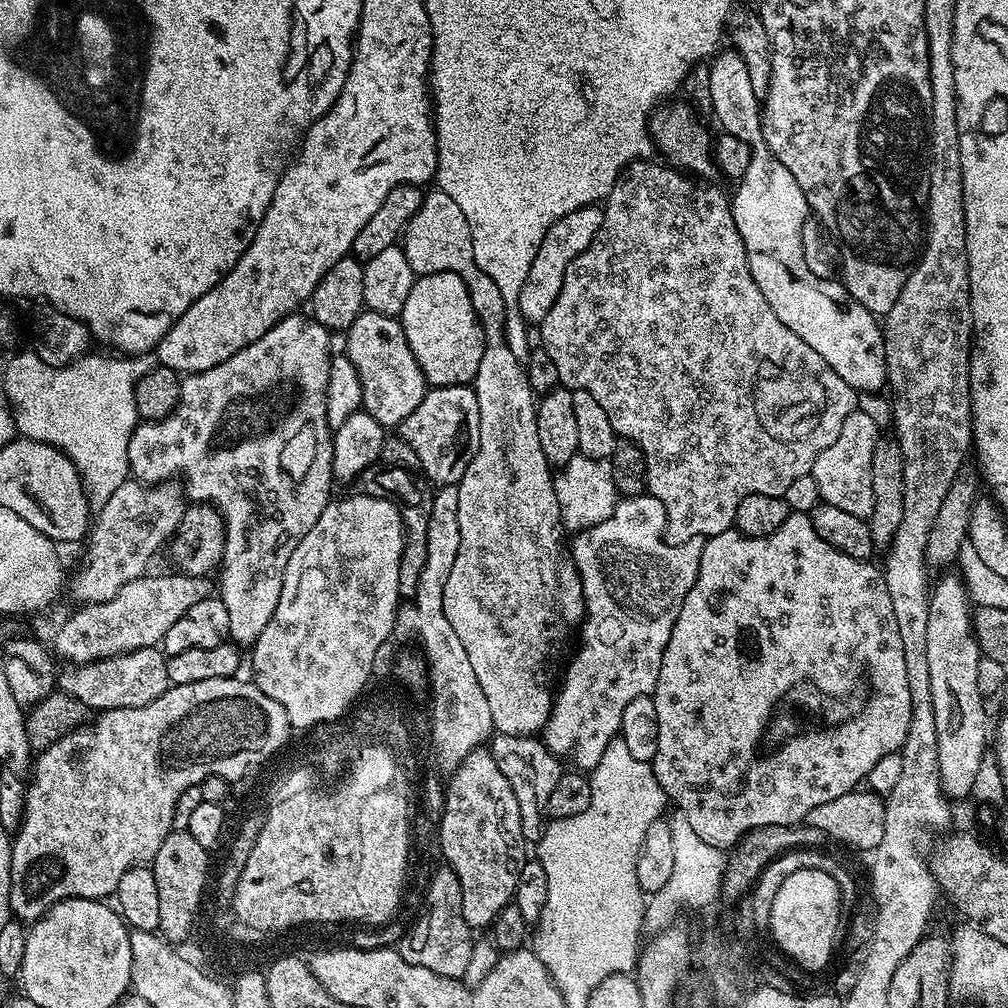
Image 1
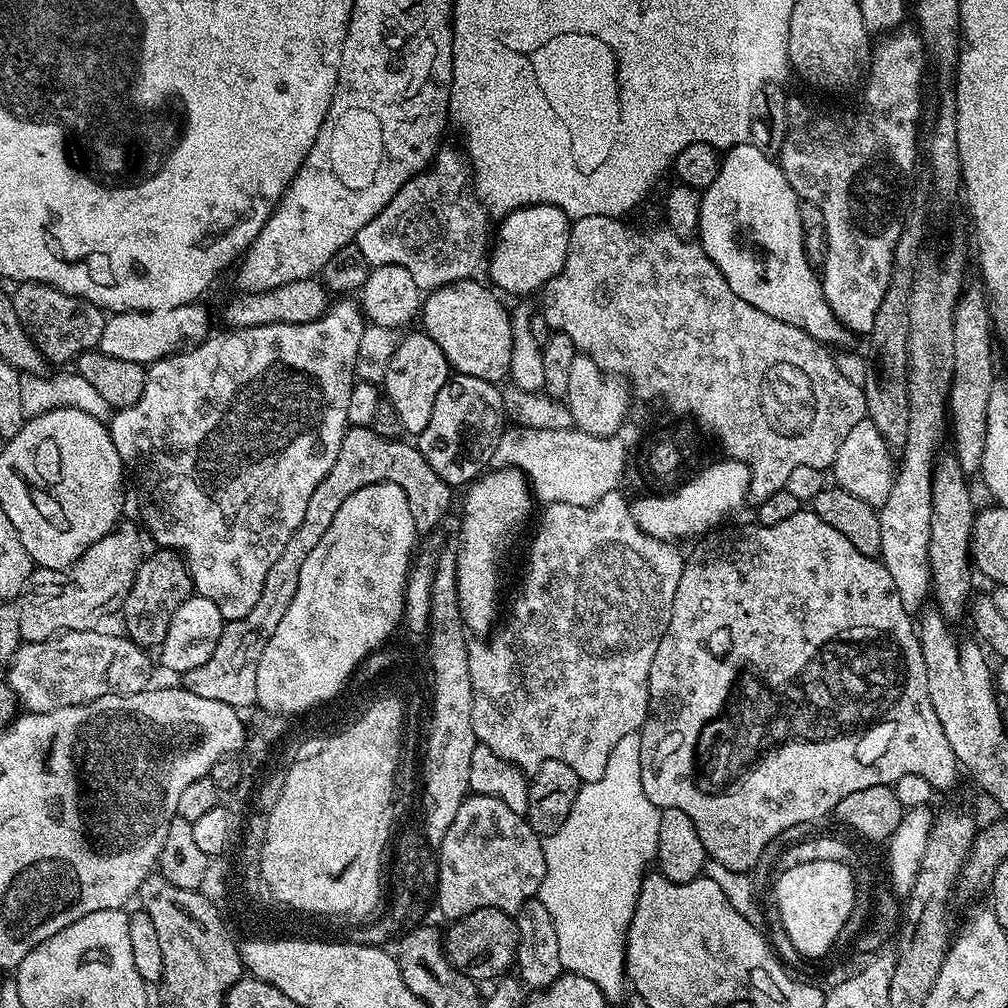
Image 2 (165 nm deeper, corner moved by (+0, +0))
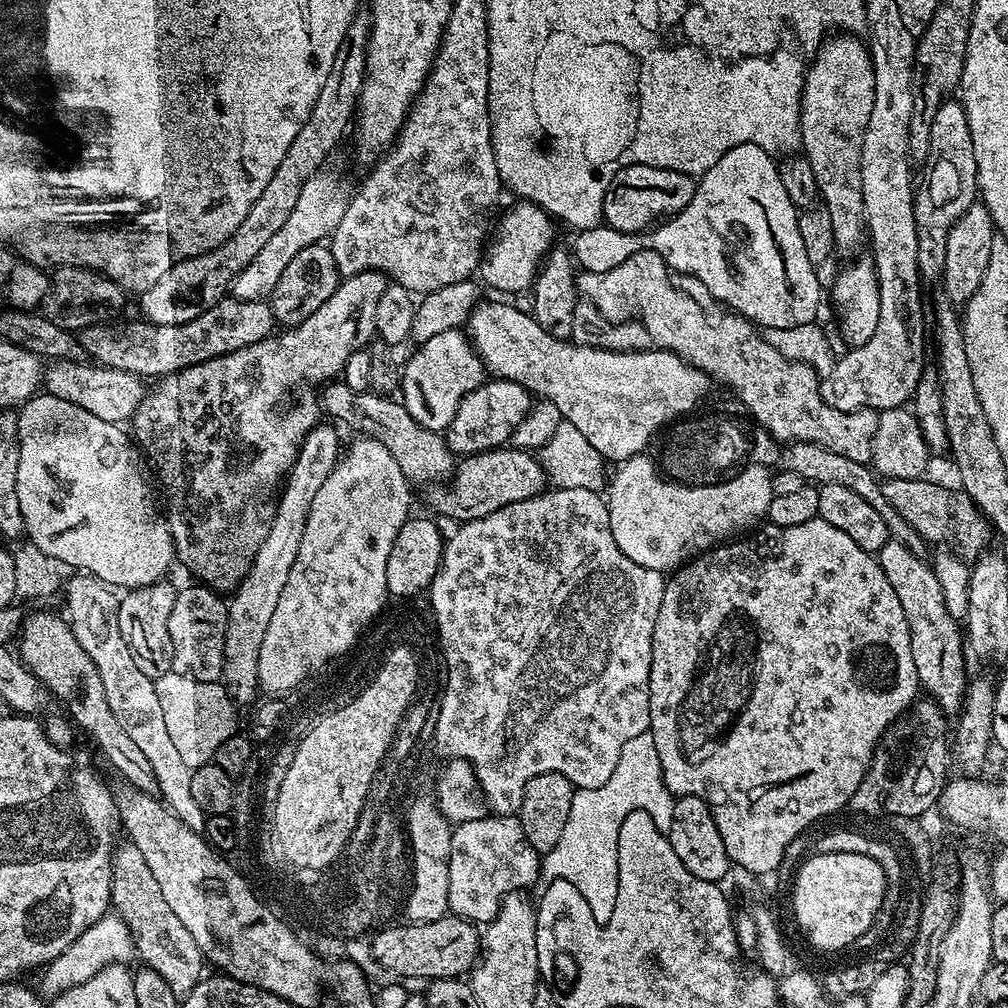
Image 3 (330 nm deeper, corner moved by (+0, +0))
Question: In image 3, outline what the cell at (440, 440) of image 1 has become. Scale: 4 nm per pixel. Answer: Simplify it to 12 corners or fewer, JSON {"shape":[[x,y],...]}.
{"shape":[[489,379],[458,406],[448,449],[507,445],[534,405],[513,380]]}

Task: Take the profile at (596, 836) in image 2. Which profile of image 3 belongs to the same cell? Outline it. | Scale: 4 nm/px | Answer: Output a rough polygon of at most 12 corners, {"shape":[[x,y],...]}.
{"shape":[[651,732],[610,782],[575,789],[543,875],[570,882],[600,924],[618,898],[618,838],[646,810],[667,833],[674,797]]}

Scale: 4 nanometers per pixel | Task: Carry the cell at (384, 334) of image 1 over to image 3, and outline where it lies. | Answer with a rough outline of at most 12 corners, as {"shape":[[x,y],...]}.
{"shape":[[460,328],[405,362],[399,395],[414,422],[443,433],[485,383]]}

